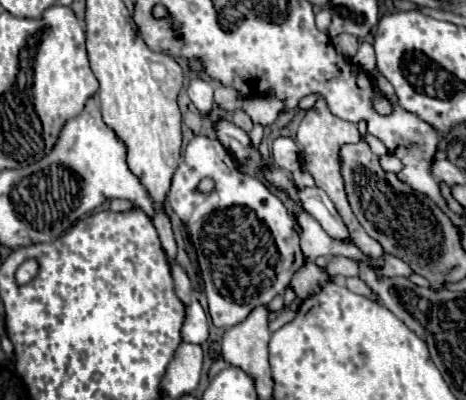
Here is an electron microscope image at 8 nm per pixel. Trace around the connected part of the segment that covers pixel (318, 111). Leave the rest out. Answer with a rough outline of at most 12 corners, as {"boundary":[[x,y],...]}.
{"boundary":[[323,98],[297,130],[303,168],[341,214],[349,244],[369,258],[385,252],[347,202],[339,146],[361,140]]}

